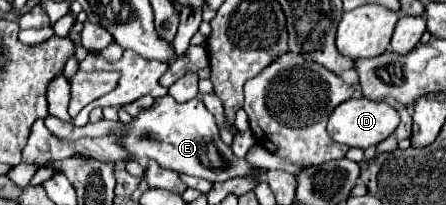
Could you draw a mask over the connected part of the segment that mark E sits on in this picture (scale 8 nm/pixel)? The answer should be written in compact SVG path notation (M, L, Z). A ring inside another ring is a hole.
M165 95L161 99L155 99L155 105L151 109L145 109L137 119L133 119L129 125L123 123L113 123L113 121L99 121L99 123L89 123L85 127L75 127L67 121L61 121L53 115L45 117L47 129L63 139L79 139L79 137L95 137L95 135L105 135L113 131L113 127L121 127L121 143L133 151L135 159L155 159L161 167L201 177L207 181L227 181L233 177L253 177L257 167L247 163L245 159L237 159L231 151L229 145L225 145L219 137L219 127L215 123L215 117L209 115L201 99L191 99L187 103L177 103L173 97ZM209 151L217 151L223 157L223 167L213 167L209 161Z

